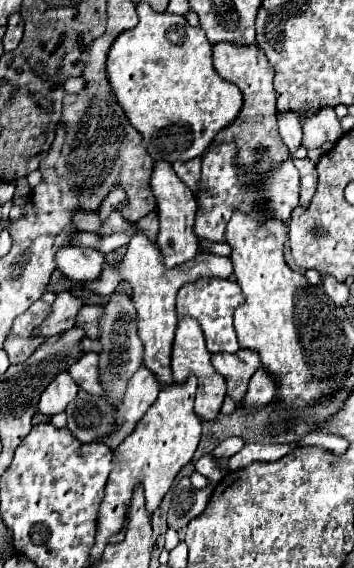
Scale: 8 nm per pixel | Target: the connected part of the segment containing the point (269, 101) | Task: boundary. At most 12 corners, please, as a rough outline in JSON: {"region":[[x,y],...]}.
{"region":[[257,44],[213,46],[245,104],[213,144],[235,142],[243,174],[289,160],[273,70]]}

